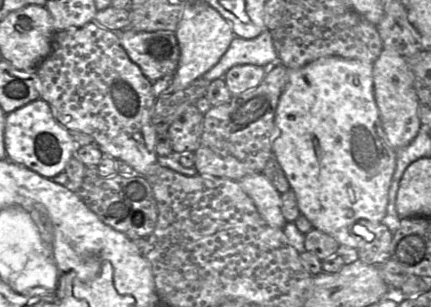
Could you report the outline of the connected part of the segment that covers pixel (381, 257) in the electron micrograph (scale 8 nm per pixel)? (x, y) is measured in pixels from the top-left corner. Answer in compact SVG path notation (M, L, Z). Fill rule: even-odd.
M365 219L357 222L375 234L375 238L371 242L360 241L360 247L357 249L359 259L374 266L379 266L391 259L394 234L389 228L383 223L372 223Z

